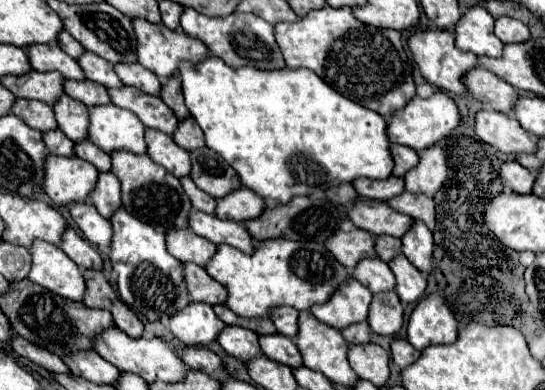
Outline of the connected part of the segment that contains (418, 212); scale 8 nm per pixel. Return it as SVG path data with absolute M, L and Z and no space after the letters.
M404 191L402 195L388 201L388 205L400 213L406 213L418 221L424 221L430 231L436 229L436 203L434 199L418 193Z

